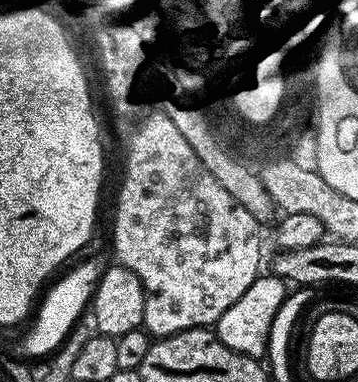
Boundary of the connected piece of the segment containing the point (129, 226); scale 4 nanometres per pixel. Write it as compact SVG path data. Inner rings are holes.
M151 111L135 128L138 129L130 140L130 153L126 156L126 177L122 180L122 189L118 192L118 209L114 212L114 252L118 255L115 256L117 263L132 270L132 274L136 274L136 278L140 278L144 286L142 328L149 332L151 337L171 336L193 328L210 328L217 325L220 314L224 314L224 310L228 310L228 306L232 306L232 302L236 302L236 298L240 298L240 294L244 294L244 290L248 290L248 286L252 286L252 282L260 275L261 268L258 267L262 264L263 225L255 216L248 214L248 210L244 210L244 206L240 206L240 202L236 202L236 198L232 198L220 182L204 168L203 162L200 162L187 139L180 134L165 111Z

